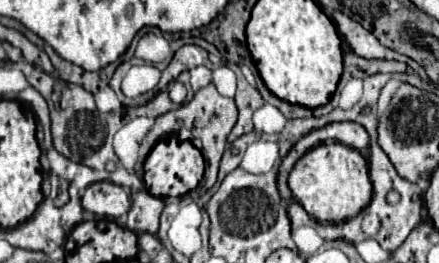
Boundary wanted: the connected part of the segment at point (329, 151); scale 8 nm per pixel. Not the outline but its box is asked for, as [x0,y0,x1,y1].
[288,142,372,222]

